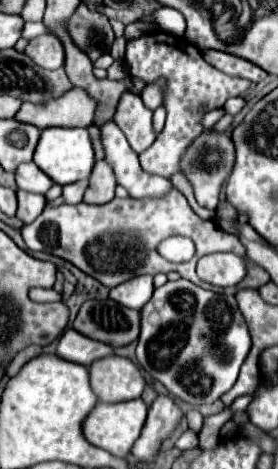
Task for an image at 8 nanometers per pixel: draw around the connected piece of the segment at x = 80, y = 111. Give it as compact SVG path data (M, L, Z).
M72 88L62 96L42 104L24 102L16 114L16 120L34 124L40 130L50 126L86 128L92 124L92 118L94 118L94 100L90 100L82 88Z

